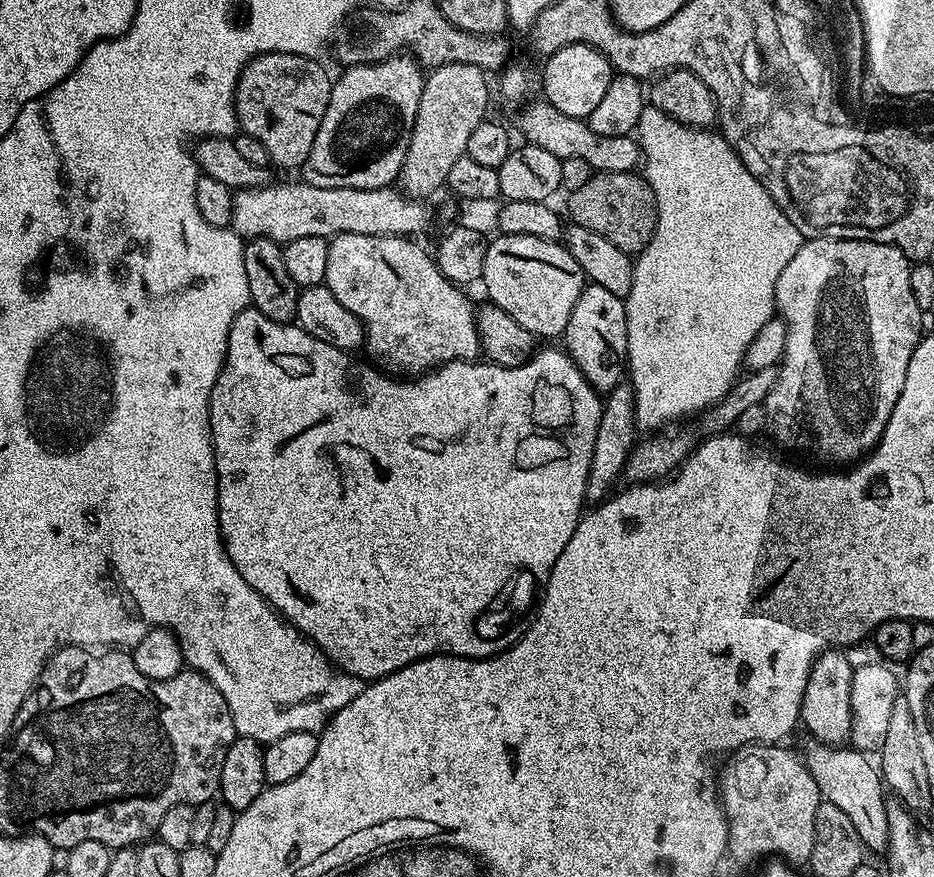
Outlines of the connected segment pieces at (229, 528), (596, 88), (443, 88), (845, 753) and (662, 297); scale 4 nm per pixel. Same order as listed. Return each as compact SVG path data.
M249 306L249 307L246 307L246 308L243 308L243 309L242 309L242 310L241 310L241 312L239 312L239 313L238 313L238 315L237 315L237 316L236 316L236 317L235 317L235 318L234 318L234 322L233 322L233 323L232 323L232 325L231 325L231 326L230 326L230 334L229 334L229 335L228 335L228 349L227 349L227 350L226 350L226 354L225 354L225 355L224 355L224 365L223 365L223 366L222 366L222 370L221 370L221 371L220 371L220 373L219 373L219 374L218 374L218 378L217 378L217 379L216 379L216 381L215 381L215 382L214 382L214 390L213 390L213 391L212 391L212 393L211 393L211 394L210 394L210 398L209 398L209 399L208 399L208 421L209 421L209 422L210 422L210 430L211 430L211 431L212 431L212 449L213 449L213 450L214 450L214 458L215 458L215 459L216 459L216 489L217 489L217 490L218 490L218 514L219 514L219 515L220 515L220 538L221 538L221 540L223 540L223 541L224 541L224 549L225 549L225 550L226 550L226 554L227 554L227 555L228 555L228 557L229 557L229 558L230 558L230 562L234 562L234 566L235 566L235 567L236 567L236 569L237 569L237 570L238 570L238 574L242 574L242 578L246 578L246 582L250 582L250 586L254 586L254 590L258 590L258 594L262 594L262 598L263 598L263 599L264 599L264 600L265 600L265 601L266 601L266 602L267 602L267 603L268 603L268 604L270 604L270 605L272 605L272 607L273 607L273 608L275 608L275 609L276 609L276 611L277 611L277 612L279 612L279 613L280 613L280 615L281 615L281 616L283 616L283 617L284 617L284 619L285 619L285 620L287 620L287 621L288 621L288 623L289 623L289 624L291 624L291 625L292 625L292 627L293 627L293 628L297 628L297 630L298 630L298 631L300 631L300 633L301 633L301 634L303 634L303 636L306 636L306 637L308 637L308 639L309 639L309 640L311 640L311 641L312 641L312 643L314 643L314 644L316 644L316 645L318 645L318 647L320 647L320 649L321 649L321 650L323 650L323 651L324 651L324 654L325 654L325 656L327 656L327 657L328 657L328 659L329 659L329 660L331 660L331 661L332 661L332 663L333 663L333 664L335 664L335 665L336 665L336 667L337 667L337 668L339 668L339 669L340 669L340 671L342 671L342 672L349 672L349 674L351 674L351 675L352 675L352 676L355 676L355 677L356 677L356 679L357 679L357 680L363 680L363 681L365 681L365 682L371 682L371 681L373 681L373 680L381 680L381 678L383 678L383 676L388 676L388 675L389 675L389 674L391 674L391 673L392 673L392 672L396 672L396 671L398 671L398 670L399 670L399 668L401 668L401 667L402 667L402 666L406 666L406 665L407 665L407 664L413 664L413 663L414 663L414 661L415 661L415 660L425 660L425 659L426 659L426 658L427 658L427 656L471 656L471 657L473 657L473 658L483 658L483 657L486 657L486 656L496 656L496 655L498 655L498 653L499 653L499 652L504 652L504 651L506 651L506 649L507 649L507 648L510 648L510 647L512 647L512 645L514 645L514 644L517 644L517 643L518 643L518 642L519 642L519 640L520 640L520 639L521 639L521 638L523 638L523 636L524 636L524 631L525 631L525 630L526 630L526 629L527 629L527 628L528 628L528 625L529 625L529 624L531 624L531 623L532 623L532 621L533 621L533 619L534 619L534 609L535 609L535 608L536 608L536 607L537 607L537 604L538 604L538 601L539 601L539 600L540 600L540 599L541 599L541 596L542 596L542 589L543 589L543 587L544 587L544 584L545 584L545 582L547 582L547 580L548 580L548 579L549 579L549 578L550 578L550 570L554 570L554 562L558 562L558 558L559 558L559 557L560 557L560 555L561 555L561 554L562 554L562 550L566 550L566 542L570 542L570 538L571 538L571 537L572 537L572 535L573 535L573 534L574 534L574 530L575 530L575 529L576 529L576 528L577 528L577 526L579 526L579 524L580 524L580 518L581 518L581 515L582 515L582 513L583 513L583 512L584 512L584 511L585 511L585 508L586 508L586 499L585 499L585 492L586 492L586 490L587 490L587 475L588 475L588 474L590 474L590 460L591 460L591 455L592 455L592 453L593 453L593 451L594 451L594 440L595 440L595 439L596 439L596 437L597 437L597 433L598 433L598 426L599 426L599 419L600 419L600 418L602 418L602 417L603 417L603 408L604 408L604 405L603 405L603 403L602 403L602 400L601 400L601 397L600 397L600 396L599 396L599 395L598 395L598 393L597 393L597 391L596 391L596 389L595 389L595 388L592 388L592 387L591 387L591 386L590 386L590 382L589 382L589 381L588 381L588 380L587 380L587 379L586 379L586 377L584 377L584 376L583 376L583 375L582 375L582 373L580 373L580 371L579 371L579 370L578 370L578 366L577 366L577 365L576 365L576 363L574 363L574 361L572 361L572 357L571 357L571 356L569 356L569 355L568 355L568 353L567 353L567 351L564 351L564 350L561 350L561 349L560 349L560 348L559 348L559 347L557 347L557 348L558 348L558 349L556 349L556 348L544 348L544 349L542 349L542 350L541 350L541 352L540 352L540 349L539 349L539 351L537 351L537 352L536 352L536 353L535 353L535 355L533 355L533 357L532 357L532 359L531 359L531 360L527 360L527 362L525 362L525 363L524 363L524 364L523 364L523 365L522 365L522 366L514 366L514 367L513 367L513 368L503 368L503 366L501 366L501 365L500 365L500 364L493 364L493 363L491 363L491 362L483 362L483 363L484 363L484 364L480 364L480 363L481 363L481 362L473 362L473 361L470 361L470 360L451 360L451 362L449 362L449 363L448 363L448 364L442 364L442 365L440 365L440 367L439 367L439 368L433 368L433 369L432 369L432 371L430 371L430 372L425 372L425 373L424 373L424 375L422 375L422 376L417 376L417 377L415 377L415 378L393 378L393 377L392 377L392 376L391 376L391 375L388 375L388 374L385 374L385 373L384 373L384 372L383 372L383 371L381 371L381 369L380 369L380 368L379 368L379 367L376 367L376 366L373 366L373 365L372 365L372 364L371 364L371 363L368 363L368 364L369 364L369 365L368 365L368 364L359 364L359 362L358 362L358 361L356 361L356 360L351 360L351 358L350 358L350 357L348 357L348 356L351 356L351 355L349 355L349 353L348 353L348 352L347 352L347 351L345 351L345 349L343 349L343 348L335 348L335 347L334 347L334 345L332 345L332 344L327 344L327 343L326 343L326 342L322 342L322 341L321 341L321 340L319 340L319 339L318 339L318 338L314 338L314 334L306 334L306 330L302 330L302 329L301 329L301 328L299 328L299 326L297 326L297 325L296 325L296 324L295 324L295 323L290 323L290 324L279 324L279 323L278 323L278 322L274 322L274 321L273 321L273 320L271 320L271 319L270 319L270 318L266 318L266 314L262 314L262 313L261 313L261 312L260 312L260 311L258 311L258 310L257 310L257 308L254 308L254 307L251 307L251 306Z
M568 44L547 57L543 64L543 99L547 100L550 106L554 106L554 110L562 110L562 114L570 118L584 120L590 114L594 114L594 109L598 107L598 102L602 102L606 90L610 90L610 82L614 75L611 62L598 50L585 44Z
M462 62L443 64L425 75L410 146L406 150L406 162L402 162L398 177L399 191L405 196L424 202L429 199L427 196L447 185L454 162L468 151L470 134L489 115L488 84L484 79L484 69Z
M809 739L807 743L802 751L802 759L818 784L821 801L838 806L854 822L858 838L869 853L883 853L888 847L886 810L889 803L884 800L886 785L879 767L873 761L871 764L863 751L851 746L837 748L814 739Z
M651 106L645 107L642 118L636 127L635 135L640 141L642 175L654 190L658 218L656 219L654 238L650 238L650 242L645 246L643 252L635 257L632 265L630 294L624 300L626 338L628 339L626 376L634 390L636 427L641 433L644 431L644 434L652 434L663 429L660 427L670 423L671 420L680 420L683 416L694 415L693 417L695 417L697 414L707 412L731 390L732 385L741 375L744 355L750 342L754 342L754 338L758 338L758 332L762 330L762 326L766 326L766 322L773 319L776 312L778 276L782 274L782 270L786 270L790 258L794 258L794 254L798 254L806 237L798 230L798 226L794 226L794 222L790 222L790 218L786 218L786 214L782 214L782 210L776 205L774 198L770 198L770 194L764 189L762 182L758 182L758 178L754 178L754 174L750 174L750 170L746 170L736 149L725 142L723 135L712 130L690 128L687 124L680 124L662 110Z

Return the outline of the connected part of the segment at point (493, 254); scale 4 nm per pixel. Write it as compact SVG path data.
M500 234L497 237L496 241L493 239L489 243L486 250L486 266L482 285L484 284L485 290L488 291L487 299L502 310L506 310L506 314L510 314L510 318L514 318L518 326L526 326L526 330L530 330L533 337L563 337L566 322L570 322L570 314L574 311L574 306L586 283L580 263L574 258L574 254L570 254L567 246L554 240L543 240L526 234L517 236Z

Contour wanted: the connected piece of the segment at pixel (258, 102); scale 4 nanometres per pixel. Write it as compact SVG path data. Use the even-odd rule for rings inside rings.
M271 52L252 59L238 78L236 122L239 131L250 138L258 138L277 169L303 169L314 146L314 134L318 134L318 126L322 126L322 114L326 114L334 83L320 62L310 56Z

